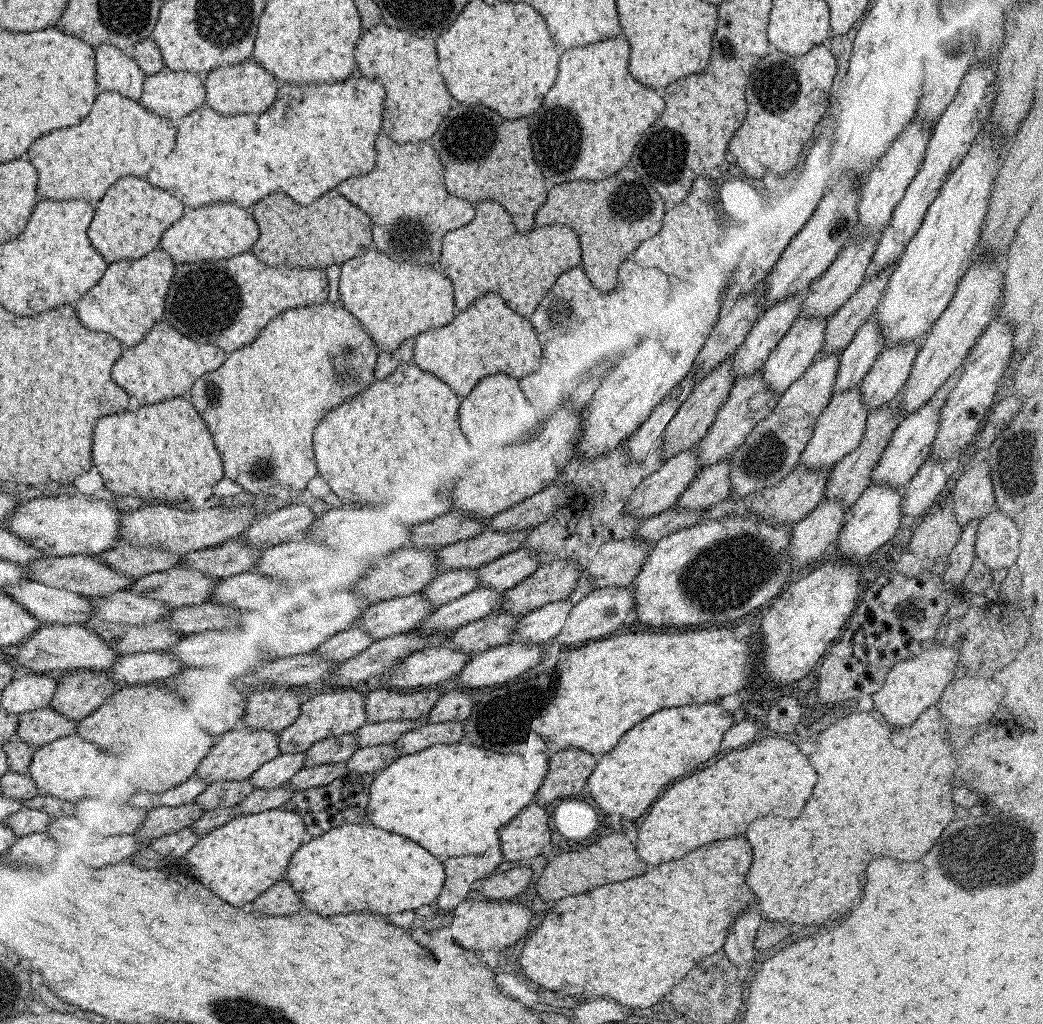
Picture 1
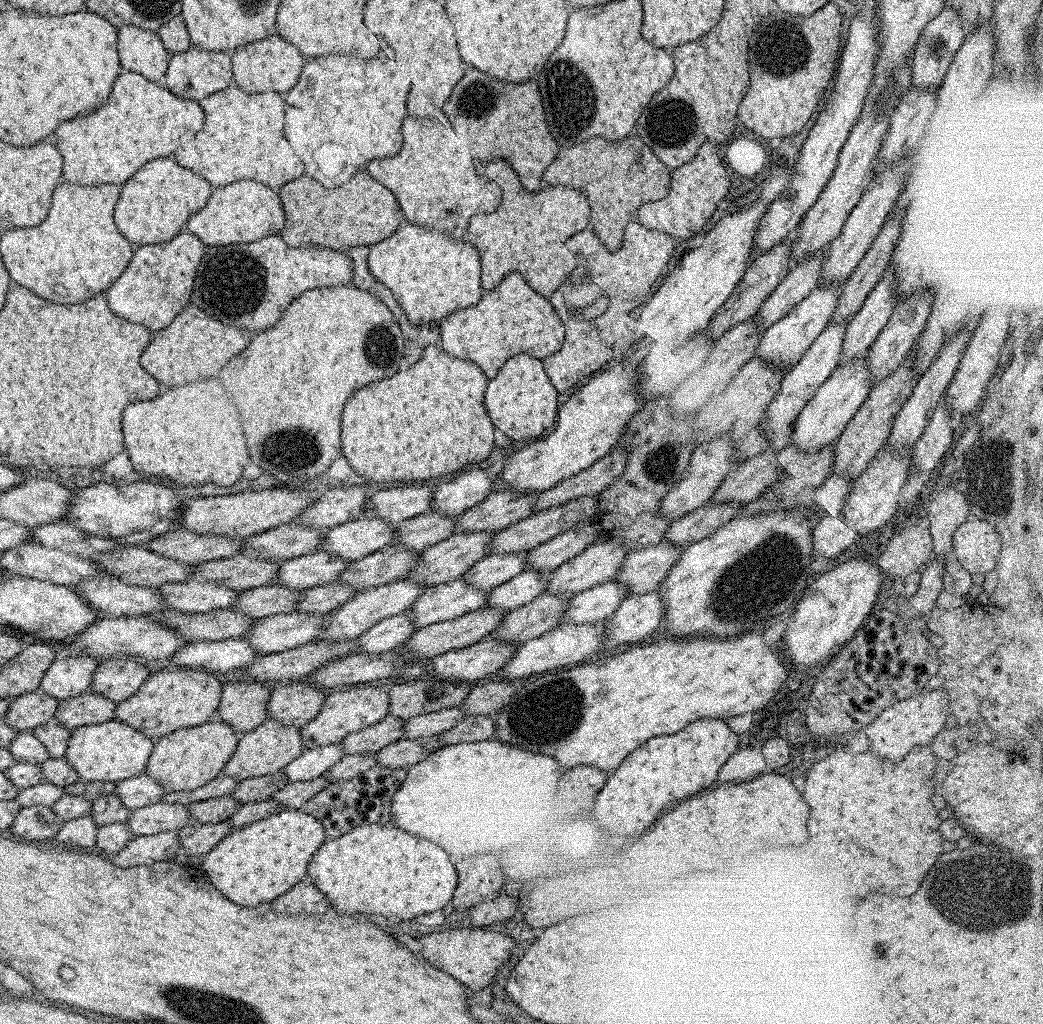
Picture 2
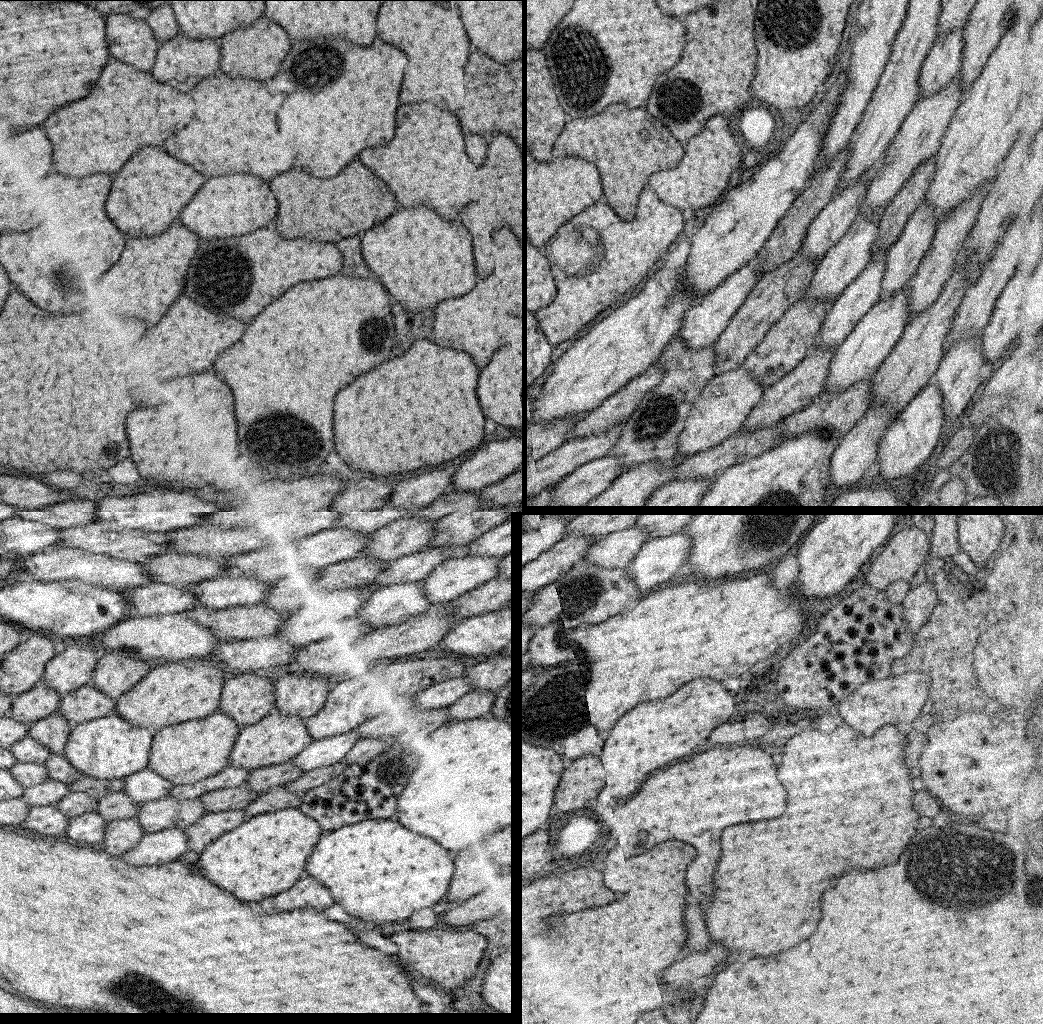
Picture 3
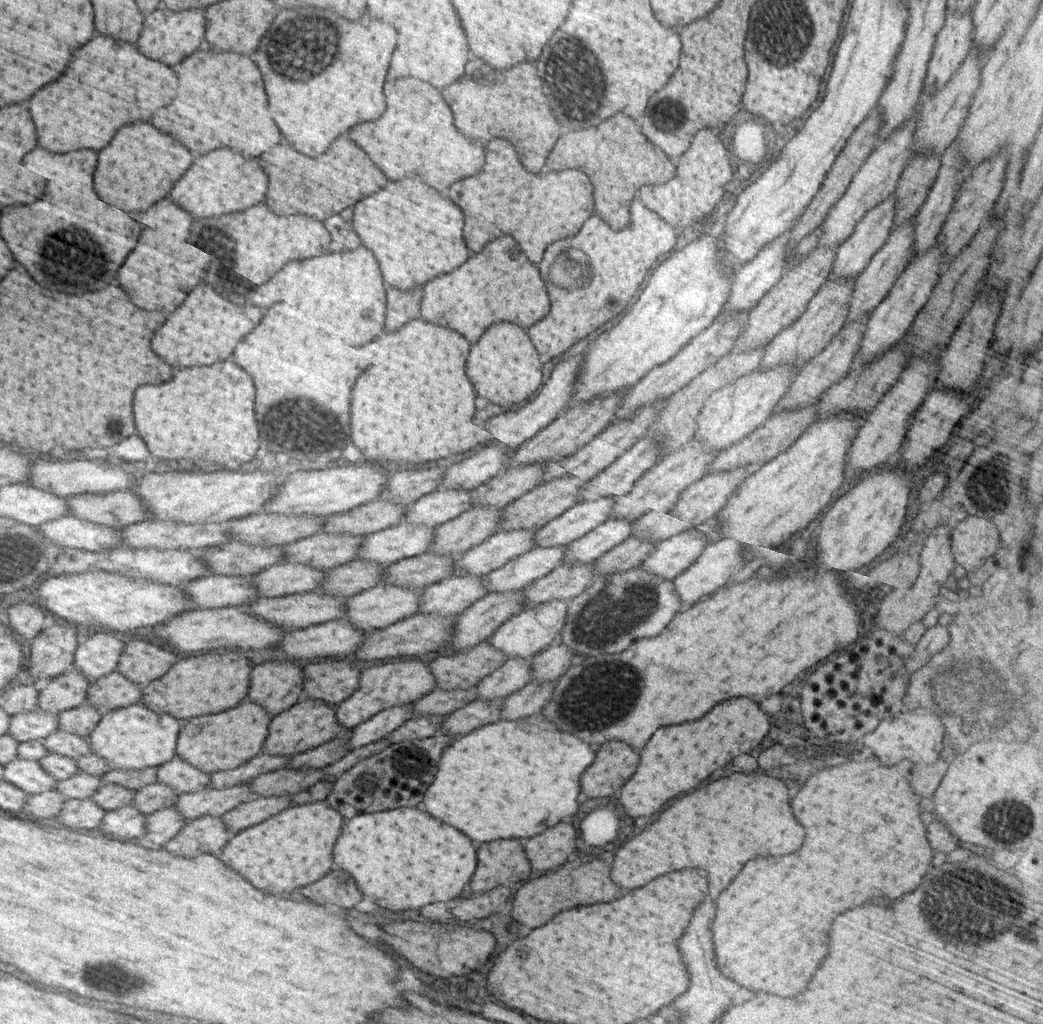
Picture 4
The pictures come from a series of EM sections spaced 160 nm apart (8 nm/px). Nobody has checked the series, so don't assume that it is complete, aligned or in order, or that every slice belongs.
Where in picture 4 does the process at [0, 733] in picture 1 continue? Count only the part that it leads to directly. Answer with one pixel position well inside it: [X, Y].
[67, 692]

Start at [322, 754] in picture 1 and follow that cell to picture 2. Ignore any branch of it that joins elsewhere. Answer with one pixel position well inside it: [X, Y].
[367, 741]

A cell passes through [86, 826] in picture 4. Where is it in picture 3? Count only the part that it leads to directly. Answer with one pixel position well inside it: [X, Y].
[41, 820]

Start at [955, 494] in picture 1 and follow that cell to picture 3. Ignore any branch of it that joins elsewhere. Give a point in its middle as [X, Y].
[953, 498]

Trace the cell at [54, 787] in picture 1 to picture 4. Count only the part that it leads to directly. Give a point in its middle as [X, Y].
[133, 737]

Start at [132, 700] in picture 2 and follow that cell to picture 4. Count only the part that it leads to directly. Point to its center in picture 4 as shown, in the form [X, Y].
[207, 683]

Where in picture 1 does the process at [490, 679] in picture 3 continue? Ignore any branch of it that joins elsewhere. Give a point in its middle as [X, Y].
[456, 705]

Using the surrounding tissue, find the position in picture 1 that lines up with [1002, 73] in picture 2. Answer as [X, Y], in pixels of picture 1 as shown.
[1024, 64]

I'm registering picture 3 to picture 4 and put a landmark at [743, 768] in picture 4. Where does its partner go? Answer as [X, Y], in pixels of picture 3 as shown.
[721, 741]

